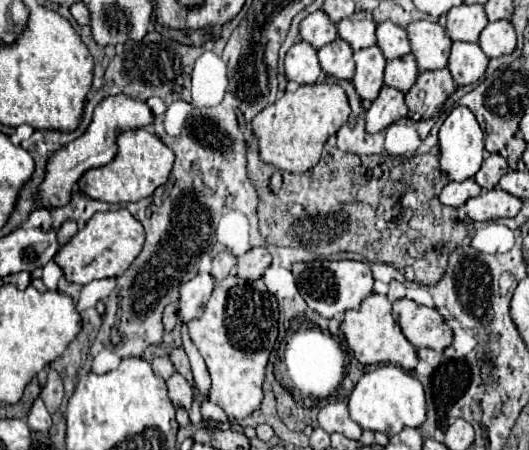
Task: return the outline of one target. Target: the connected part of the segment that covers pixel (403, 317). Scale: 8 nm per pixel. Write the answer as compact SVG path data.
M409 298L393 302L393 316L405 338L415 348L431 348L443 352L451 344L451 332L435 308L421 306Z

